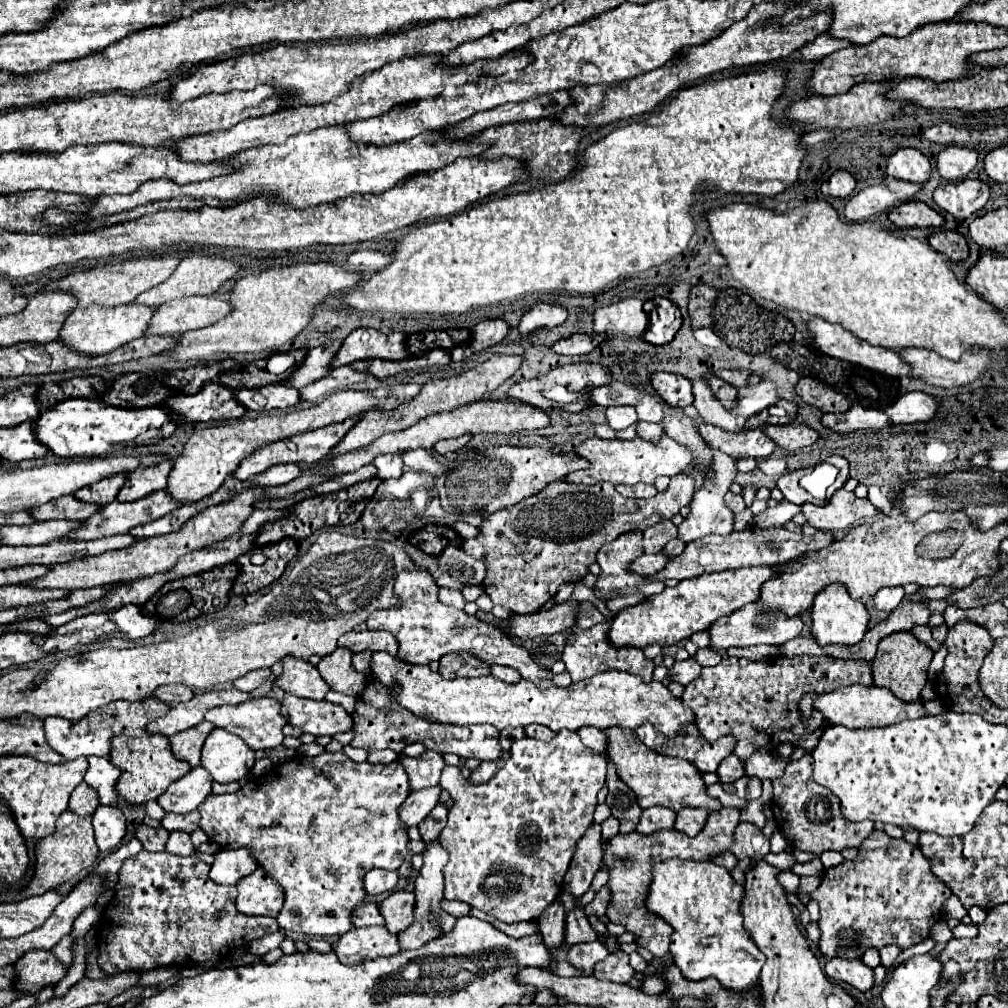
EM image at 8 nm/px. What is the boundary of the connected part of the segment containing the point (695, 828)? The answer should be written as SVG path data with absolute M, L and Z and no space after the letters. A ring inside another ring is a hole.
M692 807L680 809L680 811L676 813L674 829L680 831L680 833L684 833L684 835L694 837L694 835L704 827L706 817L708 817L708 811L704 811L704 809L692 809Z

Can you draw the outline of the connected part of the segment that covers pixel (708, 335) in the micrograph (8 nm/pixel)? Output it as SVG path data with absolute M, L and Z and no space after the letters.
M696 329L694 331L694 337L702 343L702 345L706 345L706 347L720 347L722 345L722 339L712 331L712 329Z

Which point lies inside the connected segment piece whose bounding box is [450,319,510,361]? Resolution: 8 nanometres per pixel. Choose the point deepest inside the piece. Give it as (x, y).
(488, 333)

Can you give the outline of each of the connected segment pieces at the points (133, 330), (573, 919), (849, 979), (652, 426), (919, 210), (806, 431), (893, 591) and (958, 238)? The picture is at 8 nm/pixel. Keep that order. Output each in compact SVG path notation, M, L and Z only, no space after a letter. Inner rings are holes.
M94 305L88 309L74 309L66 317L56 341L60 341L62 345L68 345L68 349L76 353L106 355L130 343L132 339L142 337L154 311L156 311L154 307L146 307L146 305L122 305L122 307L112 307L112 309L96 309Z
M582 907L574 909L566 915L566 943L568 945L578 945L578 943L588 943L596 941L596 931L588 923L588 917L584 915Z
M832 957L830 961L826 961L824 971L830 979L840 983L850 983L860 991L868 991L874 987L874 969L864 965L862 959Z
M644 421L638 423L638 437L644 437L650 443L658 443L662 435L664 435L664 429L660 423L644 423Z
M910 201L894 207L888 219L898 227L942 227L944 217L920 201Z
M788 423L788 425L768 425L768 427L762 427L762 431L778 447L788 449L788 451L796 451L796 449L808 447L808 445L812 445L818 439L818 433L812 427L794 425L794 423Z
M884 587L884 589L880 589L880 593L876 593L872 597L872 601L874 601L876 609L892 613L898 607L898 603L902 601L902 597L904 597L902 587Z
M934 231L934 233L928 237L928 243L930 243L936 251L948 255L948 259L954 261L954 263L964 261L964 259L968 257L968 253L970 253L966 239L964 239L958 231Z

